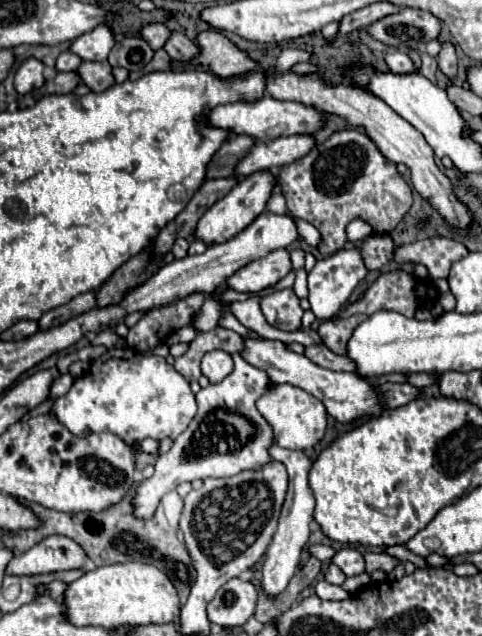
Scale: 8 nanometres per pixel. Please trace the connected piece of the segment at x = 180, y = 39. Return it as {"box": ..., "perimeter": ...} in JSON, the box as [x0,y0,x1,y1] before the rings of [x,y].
{"box":[163,31,199,63],"perimeter":[[[177,31],[171,35],[171,39],[167,41],[167,45],[163,49],[171,55],[171,59],[177,59],[183,63],[191,61],[199,55],[199,47],[191,39],[187,39],[183,33],[177,33]]]}

